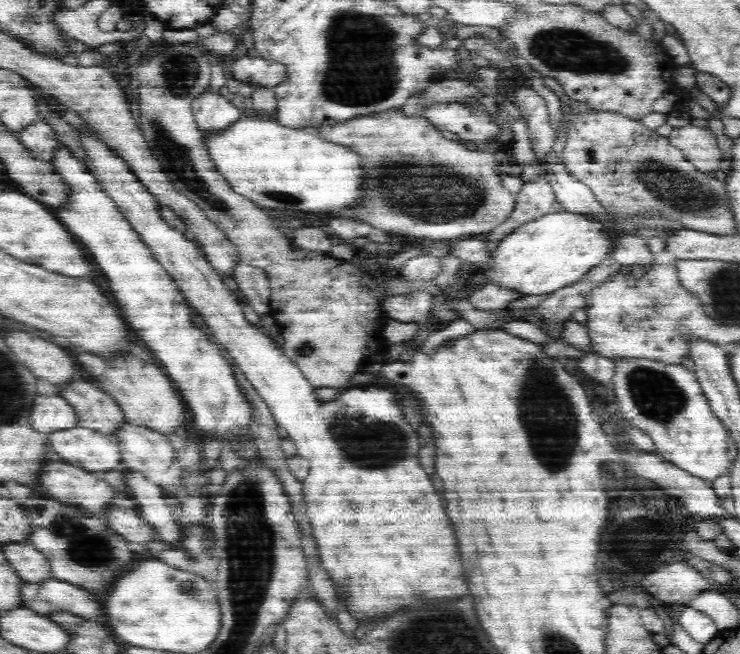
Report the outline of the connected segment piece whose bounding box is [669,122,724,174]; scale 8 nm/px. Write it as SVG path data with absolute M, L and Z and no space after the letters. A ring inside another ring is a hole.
M692 122L676 128L669 136L669 142L682 150L698 170L719 173L724 152L718 148L717 138L710 129L694 126Z

